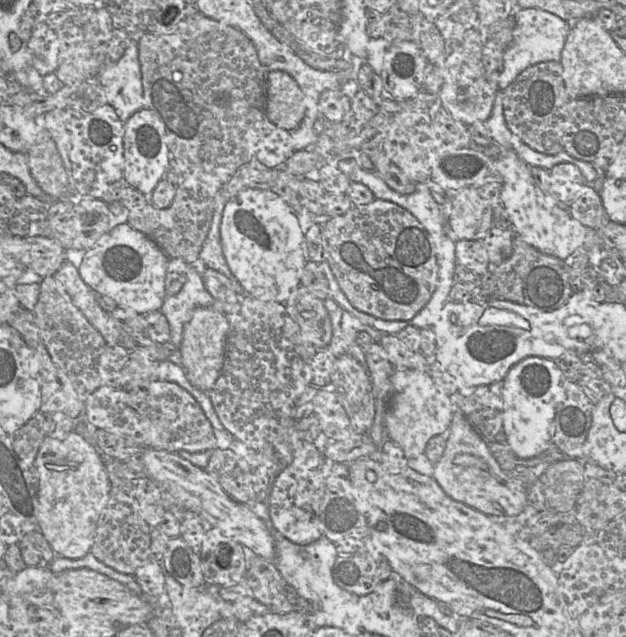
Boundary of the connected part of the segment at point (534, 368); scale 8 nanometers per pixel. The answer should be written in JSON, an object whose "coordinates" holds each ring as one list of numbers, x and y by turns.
{"coordinates":[[528,356,512,366,502,380,503,427,507,444,522,459,546,453,554,434,557,405,563,400,563,375,555,360]]}

